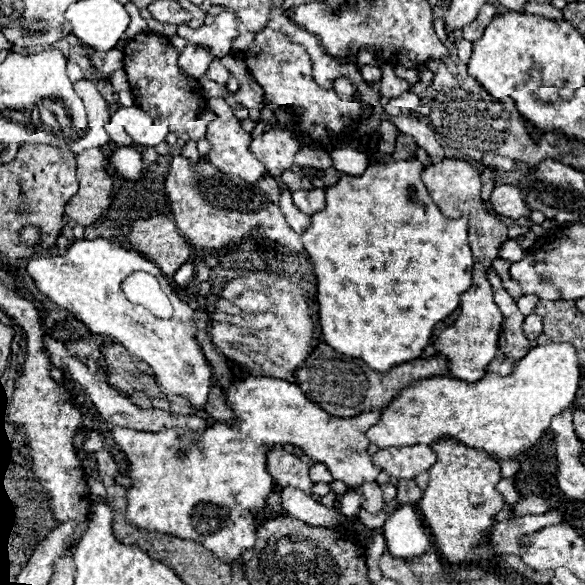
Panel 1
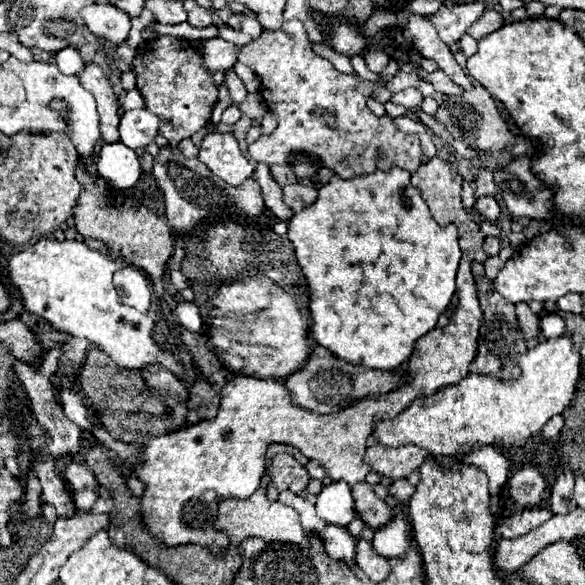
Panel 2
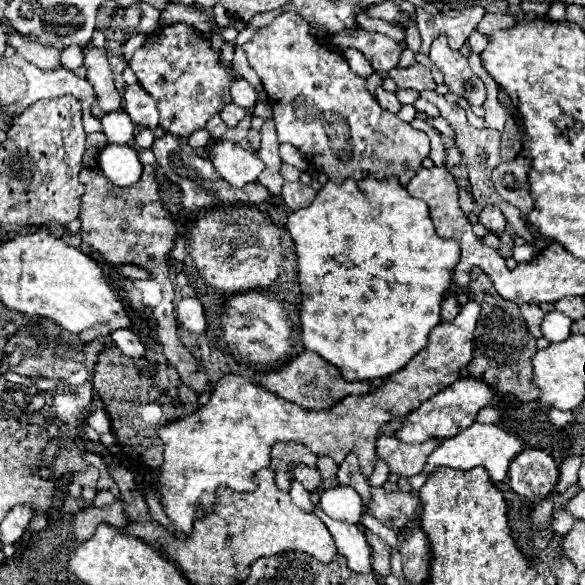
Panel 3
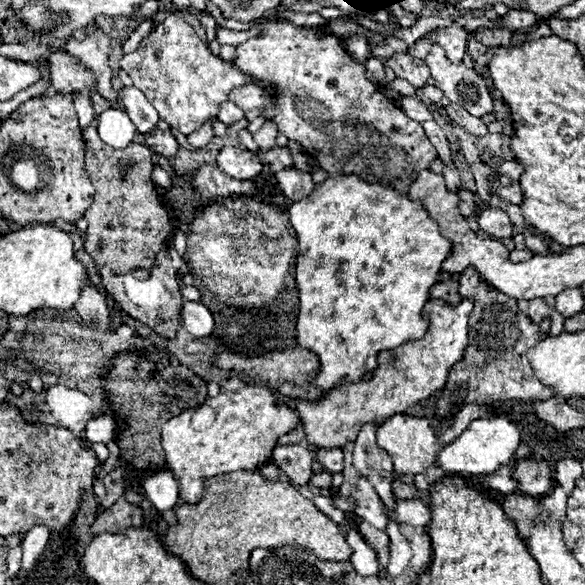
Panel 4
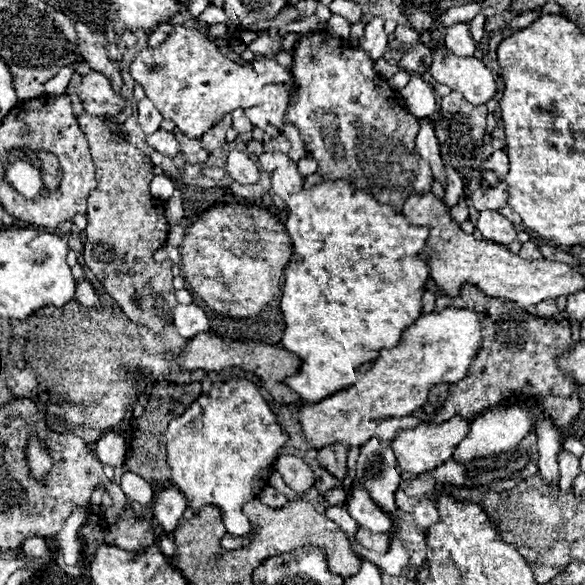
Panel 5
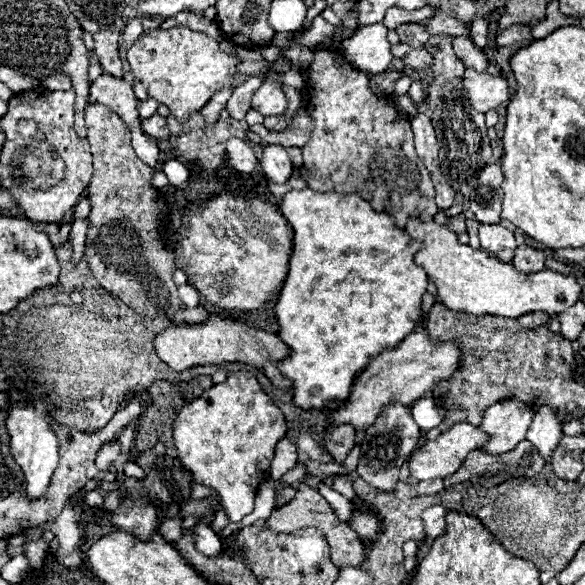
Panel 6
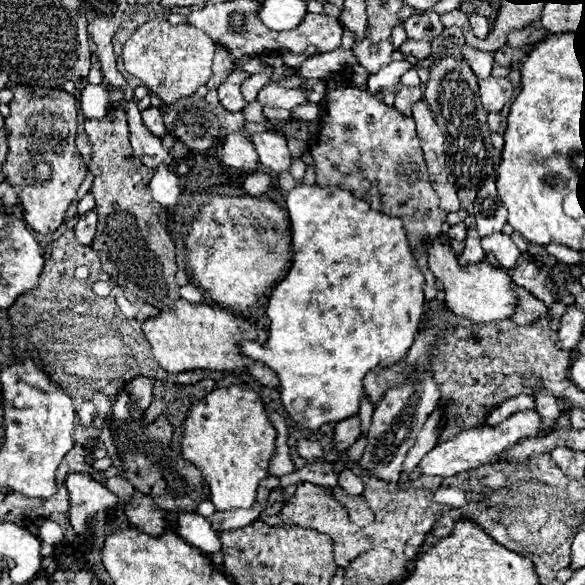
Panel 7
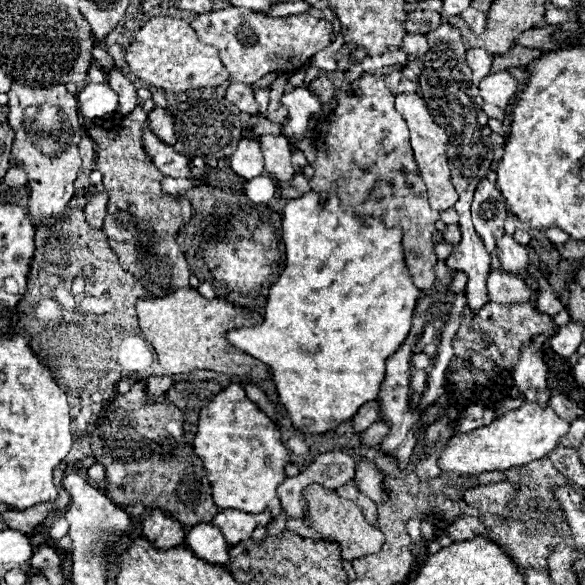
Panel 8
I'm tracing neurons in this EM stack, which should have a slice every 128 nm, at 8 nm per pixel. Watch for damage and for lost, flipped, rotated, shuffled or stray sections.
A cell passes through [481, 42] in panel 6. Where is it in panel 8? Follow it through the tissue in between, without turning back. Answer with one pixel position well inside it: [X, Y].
[476, 20]

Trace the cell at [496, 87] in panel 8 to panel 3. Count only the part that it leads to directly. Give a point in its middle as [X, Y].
[461, 80]

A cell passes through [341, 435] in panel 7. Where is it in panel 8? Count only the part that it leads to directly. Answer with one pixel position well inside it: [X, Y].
[367, 416]

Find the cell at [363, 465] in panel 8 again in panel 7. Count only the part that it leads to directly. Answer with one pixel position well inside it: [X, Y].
[351, 484]

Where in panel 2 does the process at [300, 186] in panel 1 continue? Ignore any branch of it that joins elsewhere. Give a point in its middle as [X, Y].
[284, 175]

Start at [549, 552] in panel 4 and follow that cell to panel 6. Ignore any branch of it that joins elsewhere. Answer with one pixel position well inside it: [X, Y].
[546, 433]

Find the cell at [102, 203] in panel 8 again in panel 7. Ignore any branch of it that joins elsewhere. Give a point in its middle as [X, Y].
[85, 232]

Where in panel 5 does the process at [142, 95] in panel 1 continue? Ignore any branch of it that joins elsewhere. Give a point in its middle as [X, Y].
[193, 85]

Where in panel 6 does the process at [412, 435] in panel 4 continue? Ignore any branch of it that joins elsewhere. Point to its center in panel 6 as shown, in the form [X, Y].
[444, 457]

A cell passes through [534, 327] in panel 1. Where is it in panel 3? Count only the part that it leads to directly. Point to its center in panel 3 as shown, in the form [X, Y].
[533, 315]

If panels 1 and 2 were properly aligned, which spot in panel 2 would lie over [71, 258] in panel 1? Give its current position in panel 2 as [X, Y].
[64, 259]

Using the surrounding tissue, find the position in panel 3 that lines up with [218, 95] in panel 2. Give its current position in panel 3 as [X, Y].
[217, 90]

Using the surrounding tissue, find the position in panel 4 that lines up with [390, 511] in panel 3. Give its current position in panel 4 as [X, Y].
[392, 510]

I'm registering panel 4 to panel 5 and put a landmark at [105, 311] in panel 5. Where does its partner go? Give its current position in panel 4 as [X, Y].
[101, 307]

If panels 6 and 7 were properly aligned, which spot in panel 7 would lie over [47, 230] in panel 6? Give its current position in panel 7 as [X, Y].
[45, 235]

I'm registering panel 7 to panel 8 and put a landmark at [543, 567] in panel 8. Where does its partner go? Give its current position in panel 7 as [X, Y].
[546, 565]

